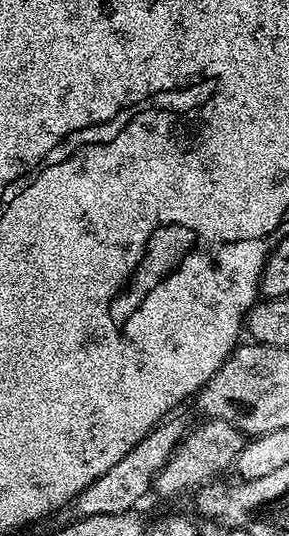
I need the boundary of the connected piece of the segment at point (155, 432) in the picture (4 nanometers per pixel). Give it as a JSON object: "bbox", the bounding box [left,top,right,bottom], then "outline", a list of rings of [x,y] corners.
{"bbox":[73,417,188,519],"outline":[[[167,417],[156,424],[131,451],[124,453],[124,457],[116,461],[116,465],[112,465],[112,469],[108,469],[108,473],[104,473],[104,477],[96,477],[96,481],[92,481],[88,489],[81,491],[74,498],[73,514],[77,518],[87,519],[97,515],[125,515],[133,512],[137,508],[134,506],[138,499],[144,498],[149,491],[151,494],[160,469],[164,469],[168,457],[176,449],[178,442],[186,436],[188,424],[182,419],[174,418]]]}

